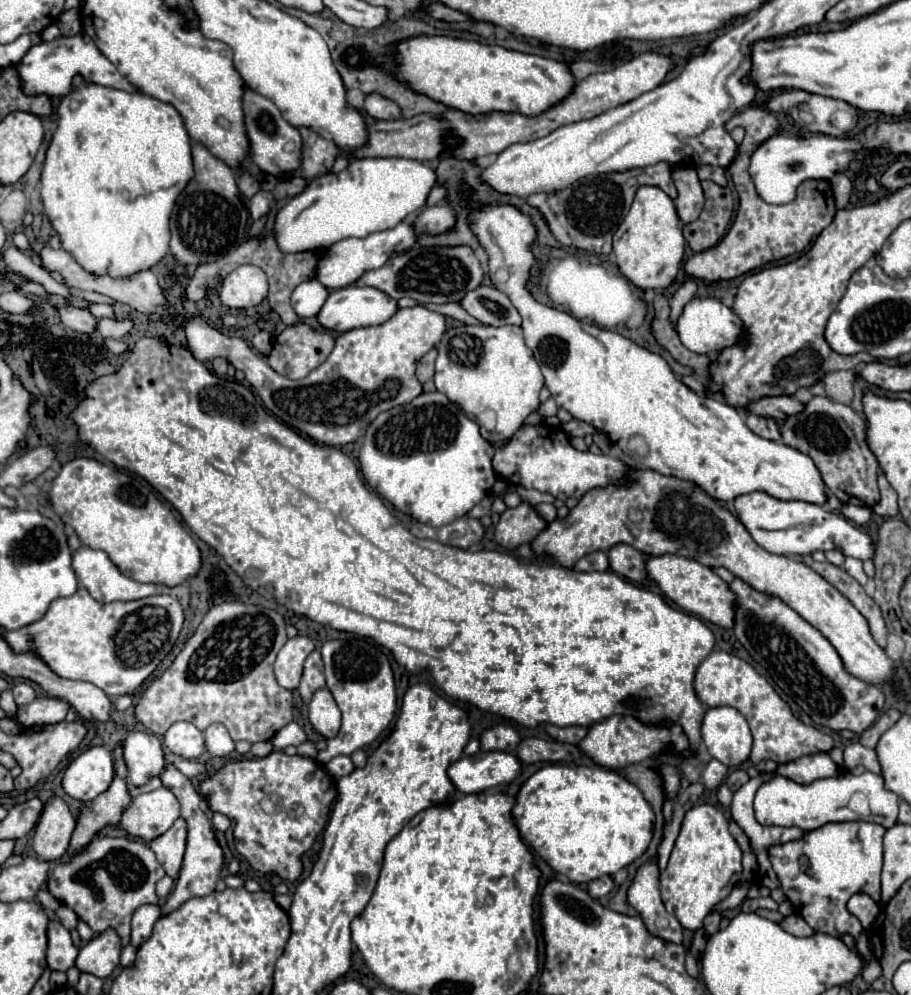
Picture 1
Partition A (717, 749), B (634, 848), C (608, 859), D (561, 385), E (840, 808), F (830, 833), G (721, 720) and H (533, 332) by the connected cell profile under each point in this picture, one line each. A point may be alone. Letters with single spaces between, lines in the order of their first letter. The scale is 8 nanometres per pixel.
A G
B C
D H
E
F

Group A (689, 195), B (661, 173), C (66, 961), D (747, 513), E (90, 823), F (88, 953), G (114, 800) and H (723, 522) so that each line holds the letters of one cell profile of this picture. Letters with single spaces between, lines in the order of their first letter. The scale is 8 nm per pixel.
A
B
C
D
E G
F
H

